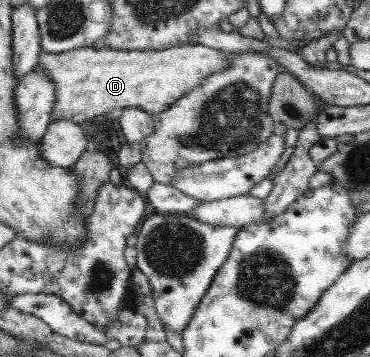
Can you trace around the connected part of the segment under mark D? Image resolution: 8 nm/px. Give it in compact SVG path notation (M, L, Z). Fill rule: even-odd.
M197 43L160 51L88 47L58 54L43 51L37 67L56 88L51 122L67 119L80 125L104 112L128 108L138 108L152 116L160 114L199 87L208 76L227 68L228 54Z

